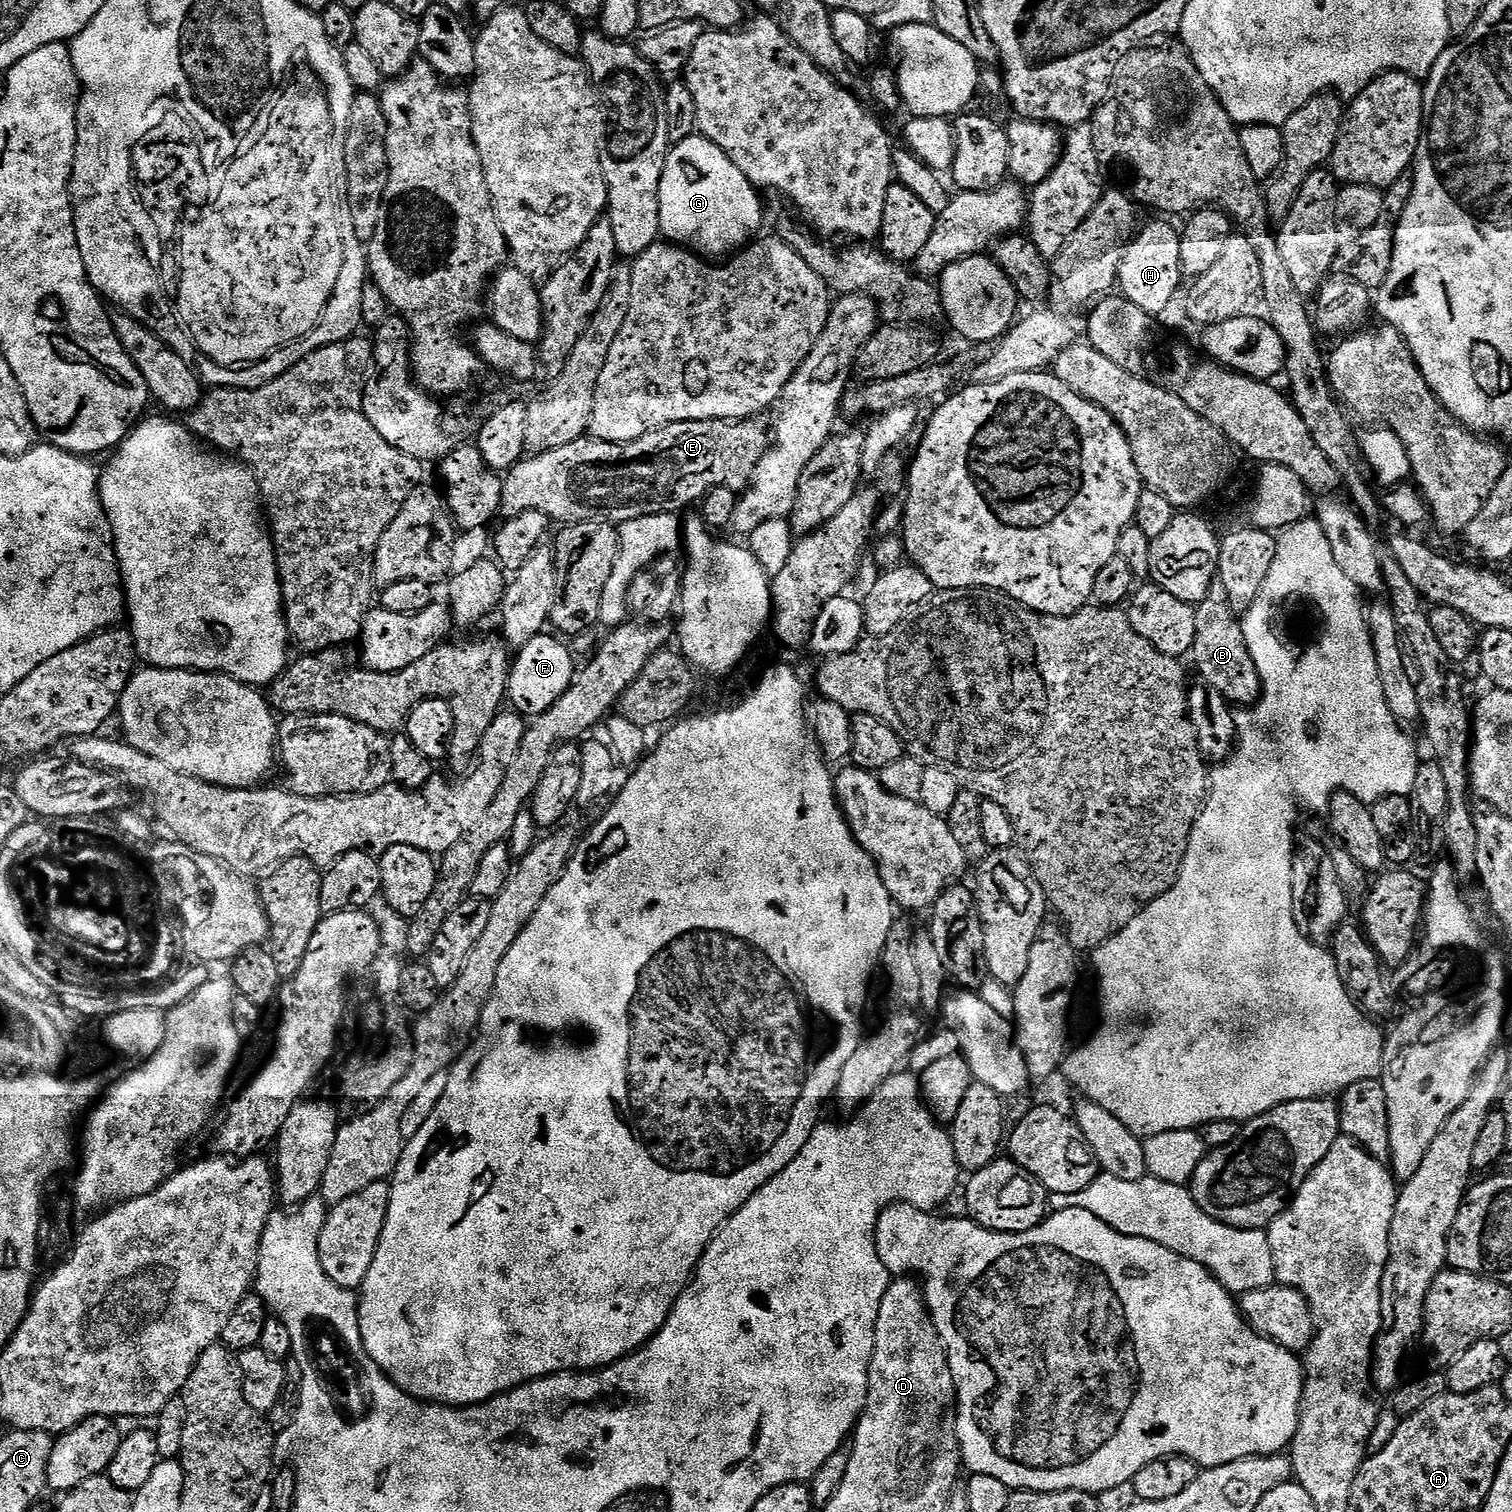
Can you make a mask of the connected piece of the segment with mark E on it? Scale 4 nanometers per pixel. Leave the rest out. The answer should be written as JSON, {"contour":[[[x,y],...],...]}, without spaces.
{"contour":[[[753,418],[750,420],[687,420],[686,422],[674,422],[667,424],[661,428],[655,428],[652,432],[642,434],[642,438],[631,440],[630,442],[622,442],[615,444],[614,442],[606,442],[605,440],[594,440],[585,438],[575,440],[566,446],[558,446],[551,448],[545,452],[538,452],[529,455],[523,460],[519,460],[516,465],[508,469],[503,477],[504,485],[502,486],[502,500],[500,502],[500,513],[504,520],[514,518],[518,514],[522,514],[526,510],[538,510],[542,514],[546,514],[549,521],[555,522],[557,525],[567,526],[577,524],[578,522],[586,522],[587,520],[605,520],[607,524],[621,525],[630,522],[634,518],[642,518],[650,514],[662,514],[663,512],[683,513],[683,508],[688,508],[692,503],[703,501],[710,490],[715,488],[729,488],[737,494],[743,493],[751,484],[756,467],[770,447],[770,424],[764,421],[764,418]]]}

